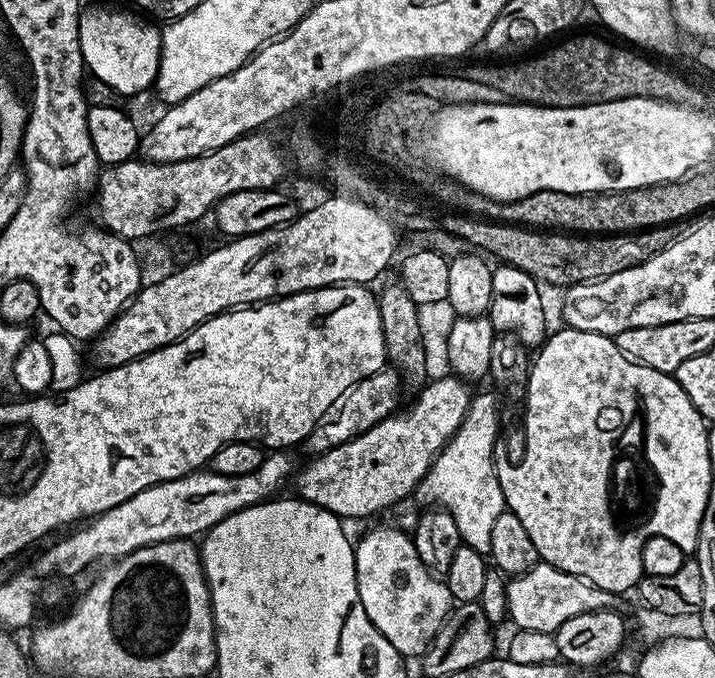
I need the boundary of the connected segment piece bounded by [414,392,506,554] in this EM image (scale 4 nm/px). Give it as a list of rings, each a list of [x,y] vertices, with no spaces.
[[[484,392],[481,396],[473,395],[466,418],[462,418],[462,426],[458,426],[414,493],[415,499],[420,499],[424,506],[445,508],[454,522],[458,522],[461,541],[485,554],[492,551],[490,534],[494,534],[494,522],[498,522],[506,510],[498,464],[492,461],[499,432],[500,404],[495,394]]]

